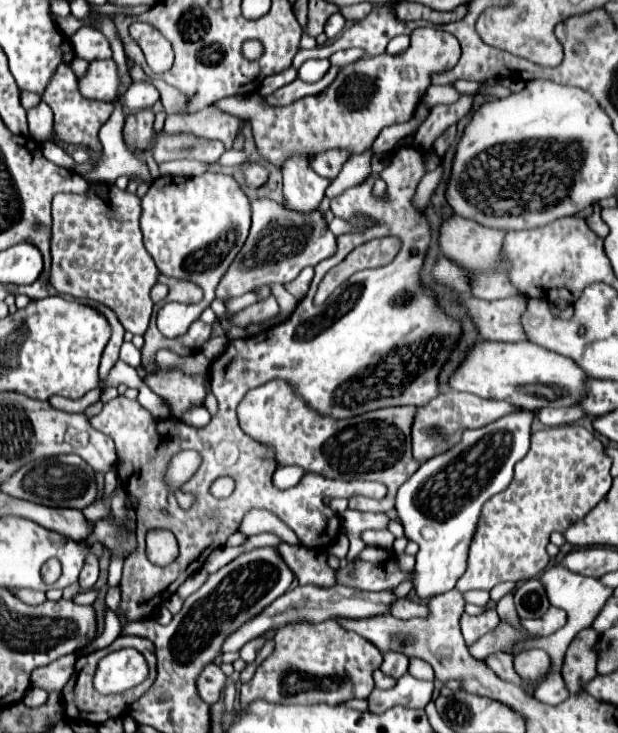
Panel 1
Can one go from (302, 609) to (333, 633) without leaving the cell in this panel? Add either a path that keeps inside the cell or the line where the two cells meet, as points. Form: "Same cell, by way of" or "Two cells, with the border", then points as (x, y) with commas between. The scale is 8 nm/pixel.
Two cells, with the border (276, 630), (278, 628), (282, 628), (283, 625), (291, 624), (294, 622), (308, 621), (310, 624), (317, 624), (322, 623), (326, 620), (338, 620)

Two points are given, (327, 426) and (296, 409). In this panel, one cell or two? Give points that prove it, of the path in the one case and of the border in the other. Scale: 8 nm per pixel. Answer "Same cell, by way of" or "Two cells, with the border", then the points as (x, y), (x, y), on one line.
Same cell, by way of (313, 415)

